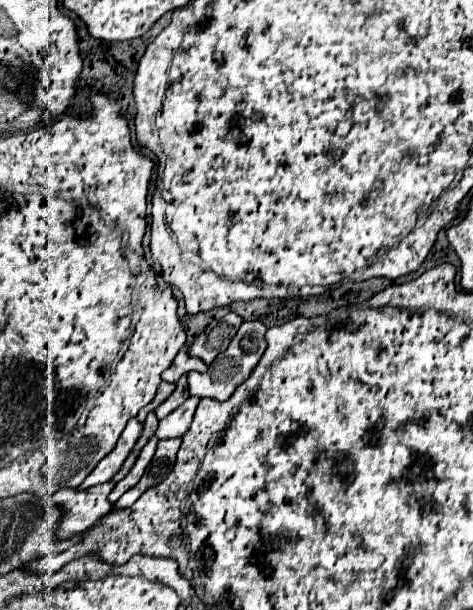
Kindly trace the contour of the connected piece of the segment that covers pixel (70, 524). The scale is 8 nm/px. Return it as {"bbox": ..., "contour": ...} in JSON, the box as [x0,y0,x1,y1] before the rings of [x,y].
{"bbox":[50,484,116,538],"contour":[[[96,484],[78,492],[78,488],[62,488],[50,496],[50,504],[60,504],[64,508],[64,518],[58,524],[58,538],[68,538],[78,532],[88,530],[98,518],[108,514],[112,504],[108,502],[108,494],[116,484]]]}

